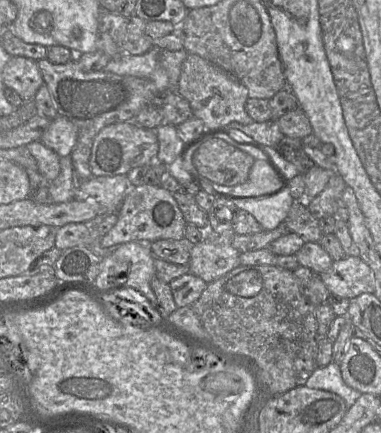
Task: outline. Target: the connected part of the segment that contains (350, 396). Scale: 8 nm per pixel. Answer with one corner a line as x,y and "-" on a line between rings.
333,361
325,367
317,367
306,381
305,386
311,389
333,392
342,397
348,407
351,407
362,395
361,392
344,382
340,364

